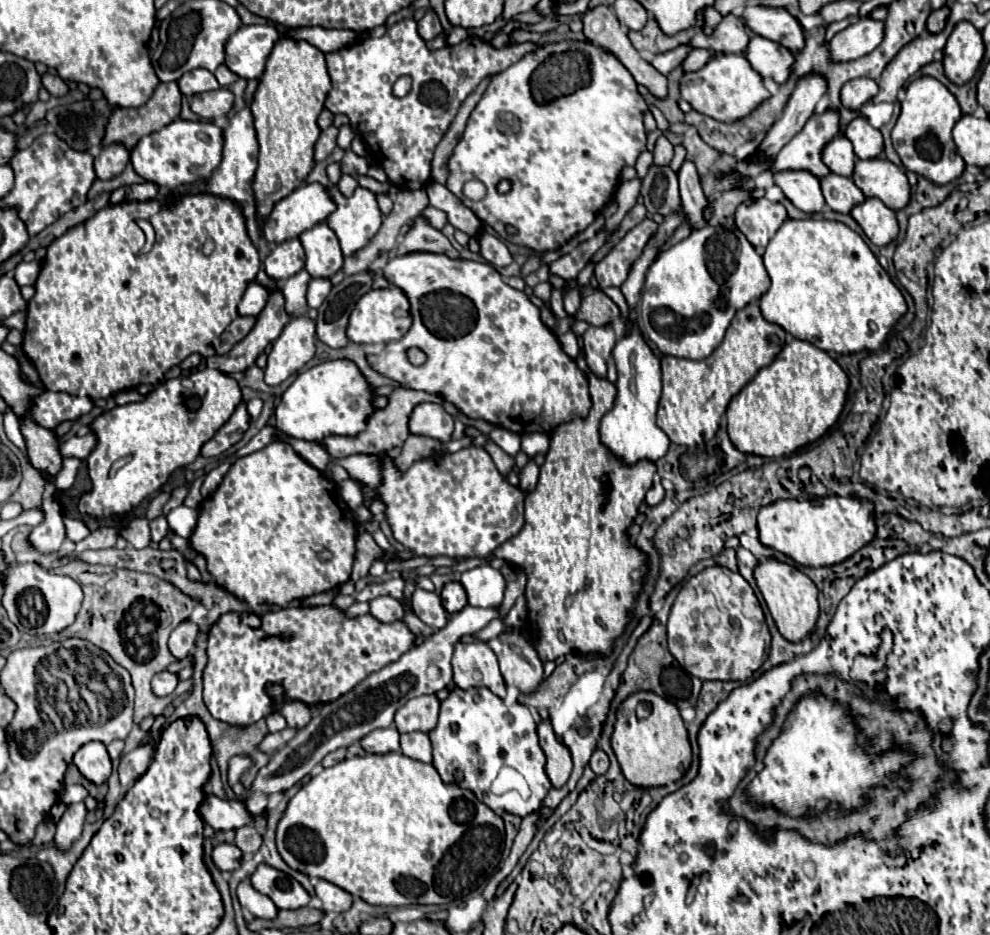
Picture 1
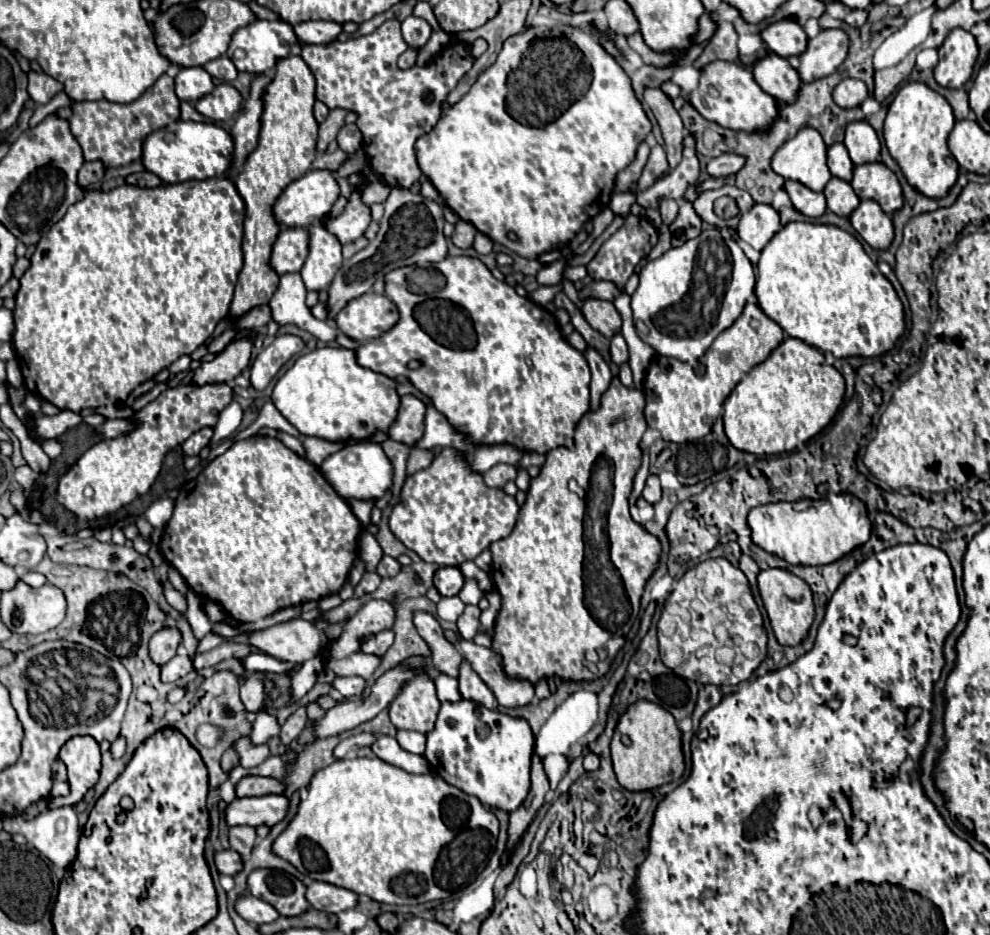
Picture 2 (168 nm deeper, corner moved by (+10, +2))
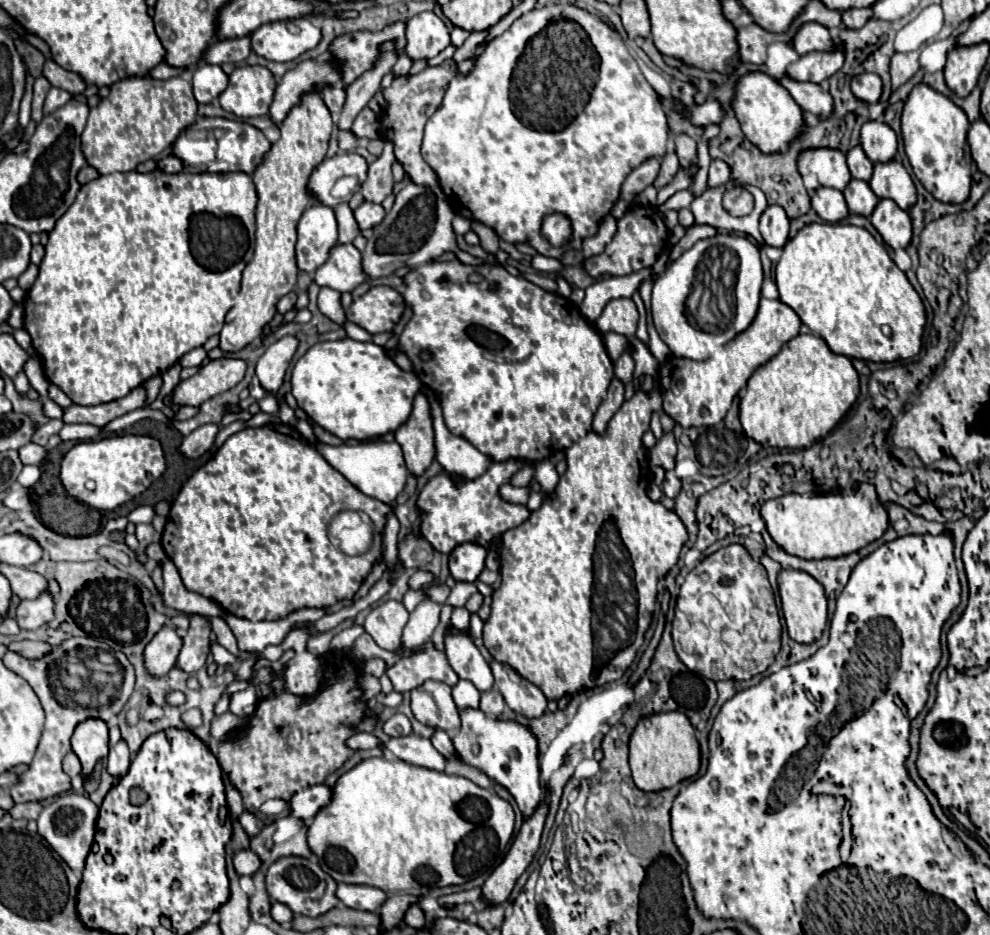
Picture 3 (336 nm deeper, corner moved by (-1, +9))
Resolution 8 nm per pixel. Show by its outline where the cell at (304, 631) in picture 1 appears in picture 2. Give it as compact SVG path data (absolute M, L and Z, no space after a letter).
M385 629L377 635L367 635L361 639L361 653L367 653L367 655L377 655L377 657L383 657L387 653L387 649L393 645L395 641L395 633L393 629Z

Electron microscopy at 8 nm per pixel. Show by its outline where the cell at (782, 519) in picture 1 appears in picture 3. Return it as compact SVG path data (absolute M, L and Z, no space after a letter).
M860 482L852 490L836 494L786 494L764 502L762 518L772 540L804 560L838 558L878 540L888 528L888 514L878 500L876 488Z

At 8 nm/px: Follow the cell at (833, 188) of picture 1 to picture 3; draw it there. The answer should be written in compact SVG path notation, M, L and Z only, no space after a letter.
M850 180L848 188L844 190L844 198L848 202L850 212L860 216L870 216L878 204L878 196L870 190L868 182L864 180Z

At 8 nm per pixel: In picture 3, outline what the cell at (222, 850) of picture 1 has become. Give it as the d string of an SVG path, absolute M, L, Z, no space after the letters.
M240 850L240 852L236 852L236 856L234 856L234 868L236 868L236 872L242 876L242 874L246 874L246 876L252 876L258 868L260 868L260 858L252 852L252 850Z

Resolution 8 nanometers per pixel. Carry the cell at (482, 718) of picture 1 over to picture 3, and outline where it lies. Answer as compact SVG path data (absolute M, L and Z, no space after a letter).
M472 708L460 710L460 718L462 726L452 738L458 756L466 764L480 768L490 780L502 784L514 796L524 820L530 818L544 800L544 788L540 786L536 736L532 736L532 732L528 732L528 728L520 726L518 722L502 722Z

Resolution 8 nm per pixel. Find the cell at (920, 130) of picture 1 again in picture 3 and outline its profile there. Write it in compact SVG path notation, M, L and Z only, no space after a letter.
M918 84L902 112L902 140L916 178L922 186L944 204L964 204L972 188L972 158L966 142L970 122L950 98L932 90L926 84Z

